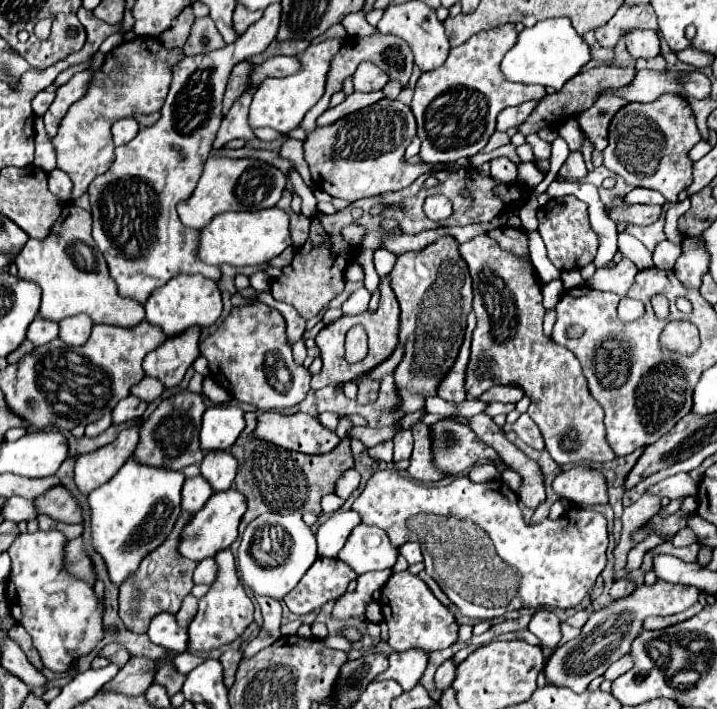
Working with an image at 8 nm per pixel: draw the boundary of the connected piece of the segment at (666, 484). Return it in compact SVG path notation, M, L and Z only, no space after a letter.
M677 473L673 477L667 477L659 481L657 485L649 487L651 493L657 493L661 497L677 499L677 497L687 497L687 495L697 495L697 483L689 477L689 473Z

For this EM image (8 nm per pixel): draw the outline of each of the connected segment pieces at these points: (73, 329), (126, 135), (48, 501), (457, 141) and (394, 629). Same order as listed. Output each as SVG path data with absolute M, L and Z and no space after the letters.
M75 315L59 321L59 339L71 347L83 345L89 339L89 329L93 323L85 315Z
M119 119L119 121L113 123L111 131L113 131L115 145L125 145L125 143L129 143L137 135L139 125L137 125L135 119Z
M53 485L43 495L35 497L33 505L37 513L45 513L51 519L63 523L81 523L81 509L63 485Z
M511 23L481 31L463 45L453 47L439 69L421 73L411 109L417 119L417 137L421 139L419 157L423 163L435 165L457 161L461 157L473 157L493 135L499 111L531 99L541 101L547 95L545 87L541 85L509 83L501 77L499 61L513 47L515 39L517 31Z
M401 571L393 573L385 587L381 589L379 605L383 611L383 619L389 625L389 647L395 651L405 651L411 647L421 647L425 651L447 649L457 641L457 623L453 613L449 613L441 601L429 591L429 587L413 573Z

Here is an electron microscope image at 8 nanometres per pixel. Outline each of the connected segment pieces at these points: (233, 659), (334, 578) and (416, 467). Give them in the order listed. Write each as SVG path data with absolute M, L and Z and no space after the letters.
M227 649L223 655L221 655L221 665L223 665L223 679L225 679L225 687L231 689L233 681L235 681L235 671L237 671L237 665L241 661L241 651L233 651L233 649Z
M319 557L283 601L293 613L307 615L327 601L341 597L341 593L347 591L349 581L355 577L357 573L353 573L353 569L349 569L349 565L345 565L341 559Z
M417 423L413 429L413 437L415 437L415 447L411 453L411 463L407 467L407 475L415 481L421 483L429 483L429 481L439 481L443 479L443 473L437 471L431 463L431 451L429 451L429 425L425 423Z

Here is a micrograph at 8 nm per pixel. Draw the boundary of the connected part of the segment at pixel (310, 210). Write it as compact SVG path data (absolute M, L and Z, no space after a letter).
M296 169L290 170L289 180L294 187L294 191L302 199L301 212L308 218L313 217L313 215L315 215L315 211L317 210L317 200L313 191L305 185L302 177Z

